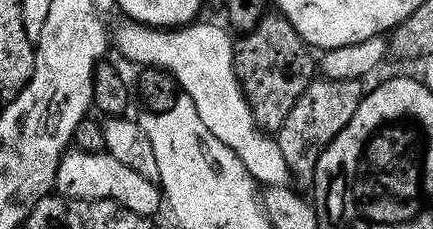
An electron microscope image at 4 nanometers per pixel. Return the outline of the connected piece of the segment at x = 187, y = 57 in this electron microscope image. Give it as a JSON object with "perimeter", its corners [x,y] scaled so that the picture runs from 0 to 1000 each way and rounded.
{"perimeter":[[[282,87],[273,118],[259,131],[259,201],[275,218],[300,271],[321,271],[316,284],[328,297],[372,297],[386,306],[402,336],[402,354],[443,437],[471,559],[490,576],[527,651],[531,651],[554,703],[564,734],[587,782],[589,799],[607,817],[663,808],[670,777],[665,716],[656,716],[656,681],[647,668],[640,616],[617,572],[607,568],[587,528],[573,437],[564,419],[559,376],[540,310],[540,205],[543,188],[531,183],[522,153],[520,109],[501,114],[494,96],[467,96],[450,87],[425,114],[400,122],[367,122],[360,114],[330,114],[326,96],[307,87]]]}

